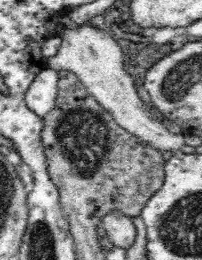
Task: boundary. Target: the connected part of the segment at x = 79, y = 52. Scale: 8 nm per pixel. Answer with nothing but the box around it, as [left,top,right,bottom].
[47,26,184,152]

